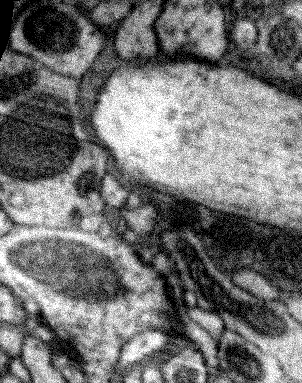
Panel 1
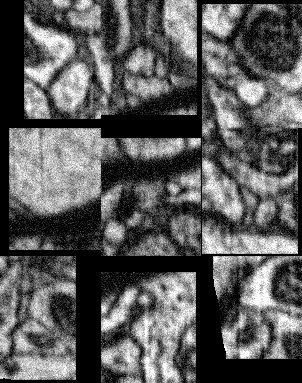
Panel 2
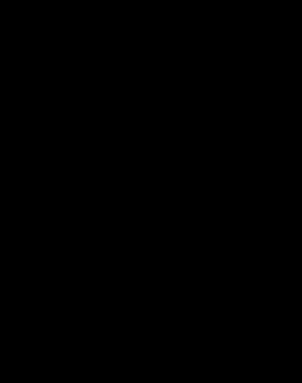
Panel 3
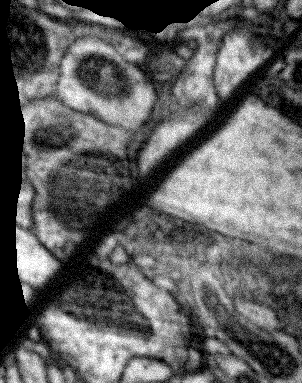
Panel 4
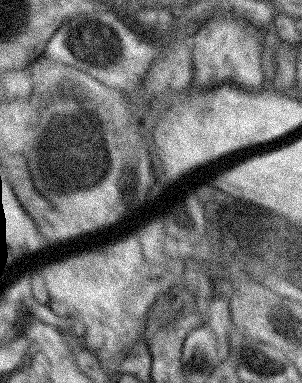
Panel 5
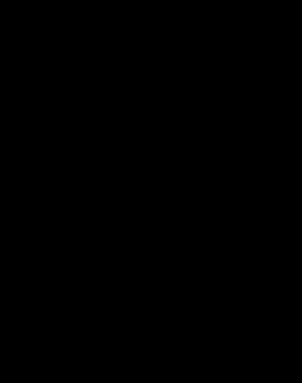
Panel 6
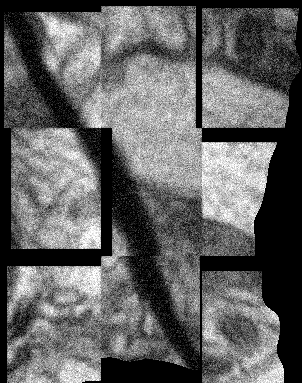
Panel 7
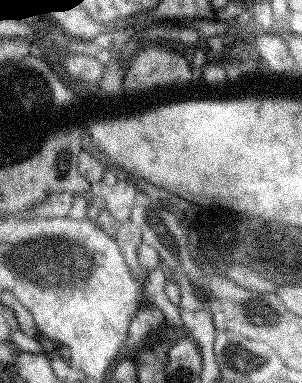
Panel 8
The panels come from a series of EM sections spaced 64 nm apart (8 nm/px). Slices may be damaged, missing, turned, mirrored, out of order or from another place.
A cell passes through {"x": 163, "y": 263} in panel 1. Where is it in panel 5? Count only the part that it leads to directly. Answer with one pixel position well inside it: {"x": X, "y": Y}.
{"x": 176, "y": 250}

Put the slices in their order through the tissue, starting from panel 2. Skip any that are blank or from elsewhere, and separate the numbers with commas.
2, 7, 5, 8, 1, 4

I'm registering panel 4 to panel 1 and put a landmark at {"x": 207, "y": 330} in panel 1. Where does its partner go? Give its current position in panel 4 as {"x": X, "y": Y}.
{"x": 221, "y": 364}

